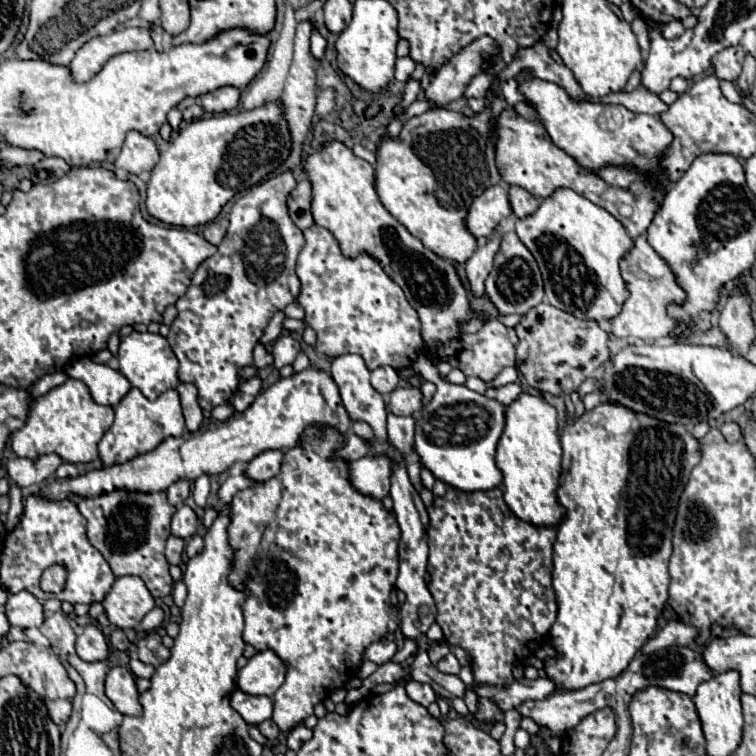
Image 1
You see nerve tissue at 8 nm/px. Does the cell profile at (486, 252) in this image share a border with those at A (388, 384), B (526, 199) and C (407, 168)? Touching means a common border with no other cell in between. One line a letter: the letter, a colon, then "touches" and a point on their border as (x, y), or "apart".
A: apart
B: apart
C: touches (472, 254)

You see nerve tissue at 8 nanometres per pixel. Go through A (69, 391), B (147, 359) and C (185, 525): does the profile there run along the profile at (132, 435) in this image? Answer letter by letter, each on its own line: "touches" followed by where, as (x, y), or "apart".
A: touches (105, 432)
B: touches (147, 397)
C: apart

